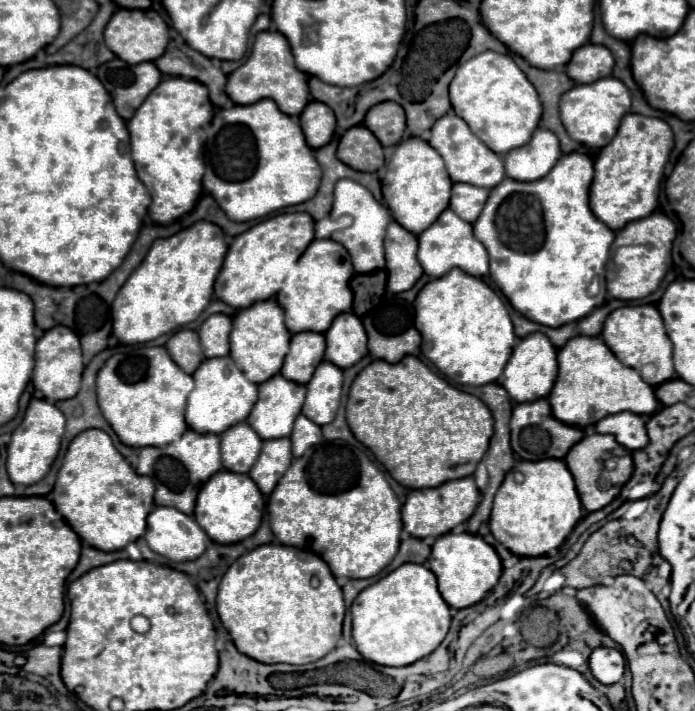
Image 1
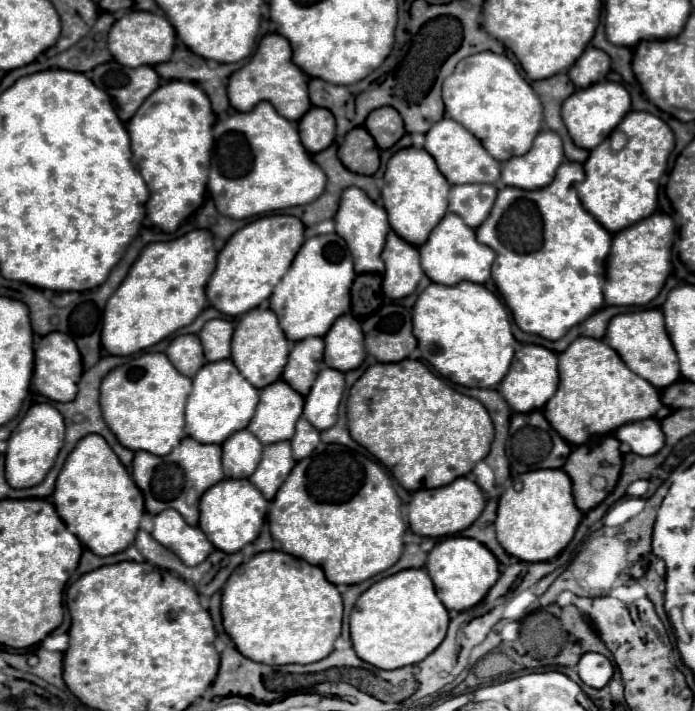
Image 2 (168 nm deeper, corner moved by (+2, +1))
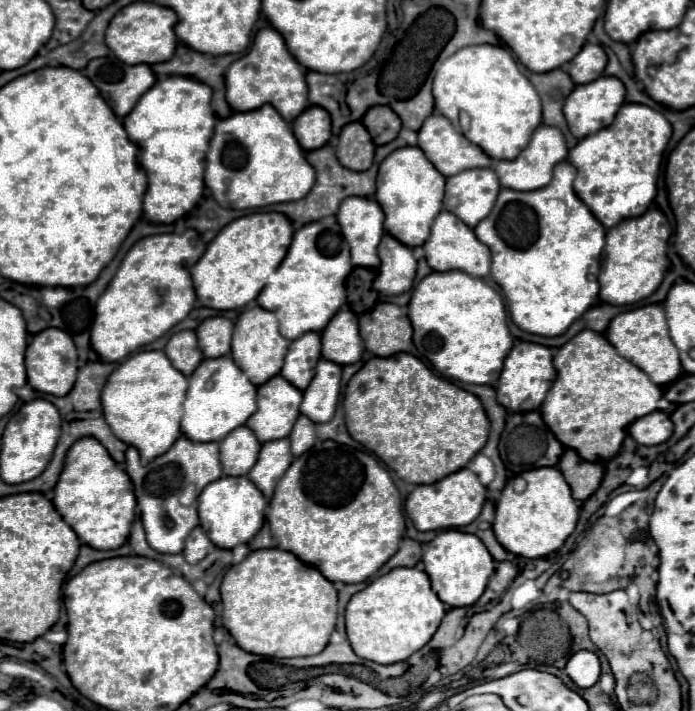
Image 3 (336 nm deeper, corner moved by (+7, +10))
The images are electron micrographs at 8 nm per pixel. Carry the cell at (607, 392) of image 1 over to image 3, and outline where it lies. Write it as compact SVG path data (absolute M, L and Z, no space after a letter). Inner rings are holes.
M581 330L563 344L553 358L553 366L557 380L549 388L539 412L557 440L577 450L577 454L589 462L613 458L627 426L657 410L657 400L663 396L661 388L653 384L643 370L621 358L609 340L593 330Z

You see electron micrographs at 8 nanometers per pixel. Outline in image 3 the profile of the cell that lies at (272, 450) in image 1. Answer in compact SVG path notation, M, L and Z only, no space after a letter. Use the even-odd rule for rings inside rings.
M279 438L277 442L265 442L261 446L257 466L253 466L253 470L247 476L269 500L273 496L275 484L285 474L291 462L293 462L293 454L289 450L287 438Z

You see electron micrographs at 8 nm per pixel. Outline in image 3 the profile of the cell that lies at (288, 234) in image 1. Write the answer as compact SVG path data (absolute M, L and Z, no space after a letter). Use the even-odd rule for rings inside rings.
M253 212L229 222L207 246L191 276L201 306L213 310L243 308L257 298L269 274L281 264L293 238L293 226L281 212Z

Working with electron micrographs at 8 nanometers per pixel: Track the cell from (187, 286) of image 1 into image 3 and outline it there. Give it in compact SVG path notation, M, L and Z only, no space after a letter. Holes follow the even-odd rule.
M191 228L183 234L145 236L127 252L95 306L91 346L101 360L121 362L139 346L163 336L193 310L197 296L189 270L203 252L205 242L199 232Z

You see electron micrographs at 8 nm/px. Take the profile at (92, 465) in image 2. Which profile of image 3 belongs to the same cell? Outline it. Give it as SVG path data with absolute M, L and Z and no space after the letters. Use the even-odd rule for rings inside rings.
M81 438L65 456L65 470L53 488L53 504L61 518L75 530L81 542L97 550L115 550L125 544L135 518L133 482L125 470L117 468L101 442Z

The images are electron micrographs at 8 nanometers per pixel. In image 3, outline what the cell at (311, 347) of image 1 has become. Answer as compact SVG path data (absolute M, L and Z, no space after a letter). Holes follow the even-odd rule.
M317 332L303 334L297 342L291 342L289 354L285 356L285 366L281 368L281 376L305 390L315 374L315 364L321 358L321 336Z

